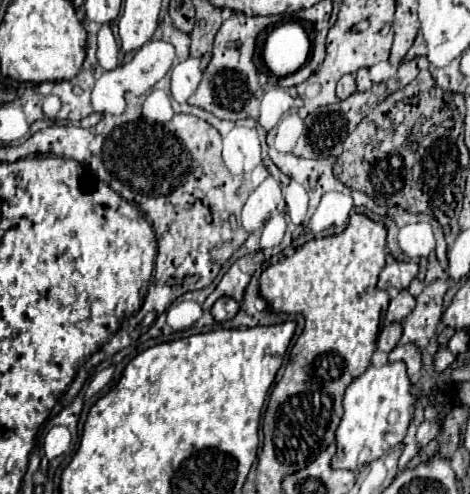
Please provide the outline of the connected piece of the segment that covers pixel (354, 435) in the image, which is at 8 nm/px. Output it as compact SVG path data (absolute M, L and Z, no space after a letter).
M388 362L384 366L368 366L362 376L358 376L344 394L344 416L338 426L336 444L344 450L348 460L358 464L368 464L386 456L392 448L400 446L408 426L412 422L412 408L418 396L412 394L412 382L406 374L404 362Z

